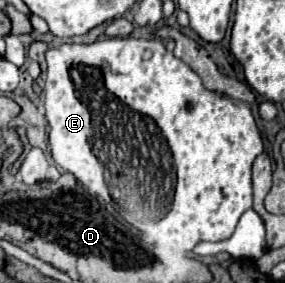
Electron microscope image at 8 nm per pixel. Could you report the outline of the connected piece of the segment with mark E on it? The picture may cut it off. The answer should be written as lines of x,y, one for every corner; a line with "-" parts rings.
101,38
91,44
61,44
57,48
47,50
47,86
45,86
45,118
49,124
49,148
51,156
57,166
65,172
71,172
91,194
101,196
107,204
115,206
117,212
143,234
151,236
153,240
179,248
179,250
193,250
199,242
217,242
227,240
241,214
251,208
251,164
257,154
263,152
263,140
257,130
255,118
251,108
241,102
233,102
225,96
219,96
207,90
201,78
179,58
173,56
165,48
161,40
143,40
143,38

